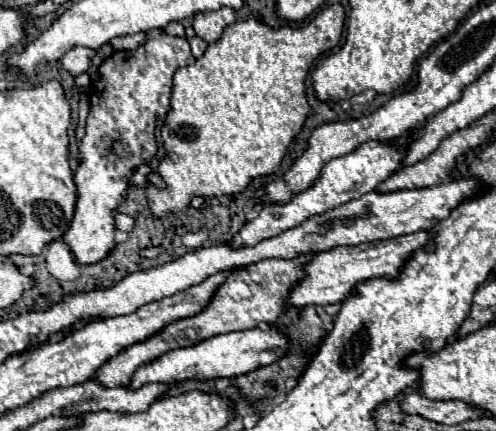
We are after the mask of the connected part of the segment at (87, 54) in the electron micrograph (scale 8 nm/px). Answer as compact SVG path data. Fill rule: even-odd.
M74 47L70 49L64 57L62 57L62 67L70 73L70 75L80 75L84 71L90 69L92 59L98 51L96 49L88 49L88 47Z

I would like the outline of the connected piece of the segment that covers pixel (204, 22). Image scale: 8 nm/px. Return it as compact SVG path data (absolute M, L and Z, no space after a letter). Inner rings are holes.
M220 7L218 11L204 11L194 17L194 31L206 43L216 43L224 29L236 21L236 13L230 7Z

